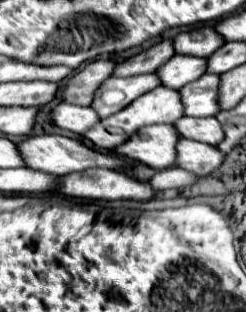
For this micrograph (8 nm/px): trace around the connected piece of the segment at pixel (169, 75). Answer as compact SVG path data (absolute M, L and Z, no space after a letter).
M174 55L164 67L160 67L156 73L162 81L162 85L170 89L180 89L186 83L192 83L200 79L208 69L208 59L204 57L192 57L192 55Z

